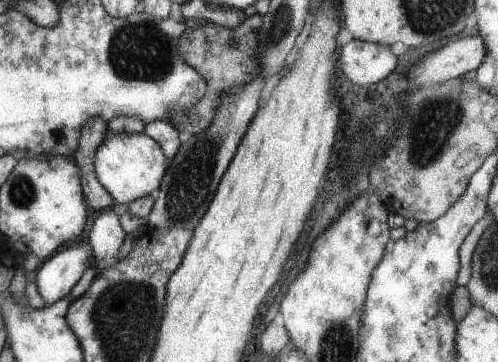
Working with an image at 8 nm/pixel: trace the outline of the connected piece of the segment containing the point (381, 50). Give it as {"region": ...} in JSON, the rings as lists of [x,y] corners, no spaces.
{"region":[[[353,39],[341,45],[339,57],[343,73],[361,87],[379,83],[397,67],[391,46],[365,40]]]}

